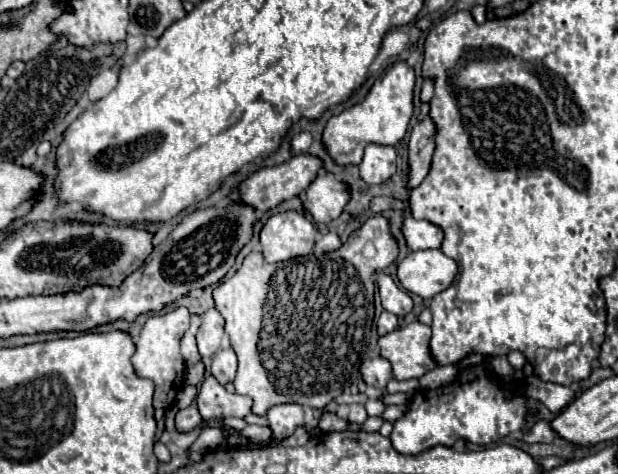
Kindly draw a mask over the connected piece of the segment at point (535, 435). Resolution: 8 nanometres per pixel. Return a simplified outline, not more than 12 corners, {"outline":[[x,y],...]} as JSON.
{"outline":[[538,420],[522,436],[524,442],[554,442],[550,422]]}

